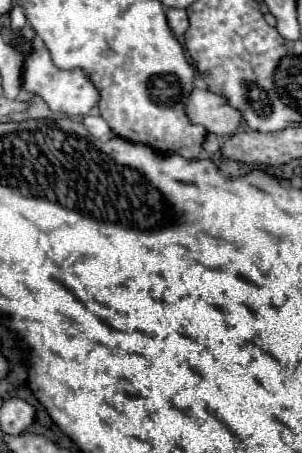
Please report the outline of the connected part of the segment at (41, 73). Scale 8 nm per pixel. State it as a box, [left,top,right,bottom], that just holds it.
[24,36,98,116]

